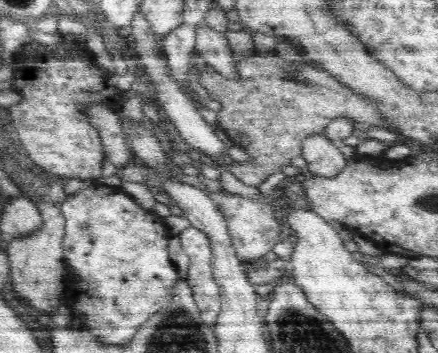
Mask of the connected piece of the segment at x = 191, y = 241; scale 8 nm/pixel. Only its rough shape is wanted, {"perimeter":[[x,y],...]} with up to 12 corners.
{"perimeter":[[191,226],[179,239],[190,258],[187,281],[213,327],[221,309],[212,275],[212,240]]}

